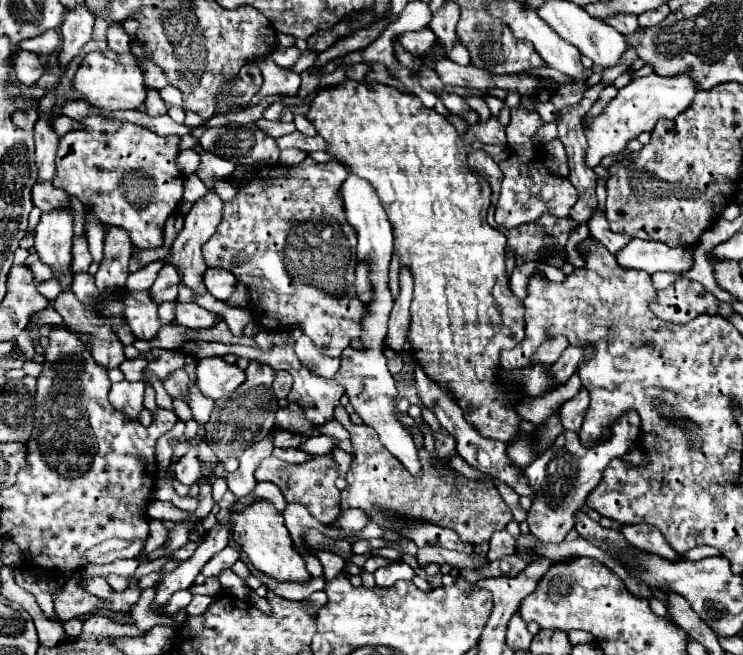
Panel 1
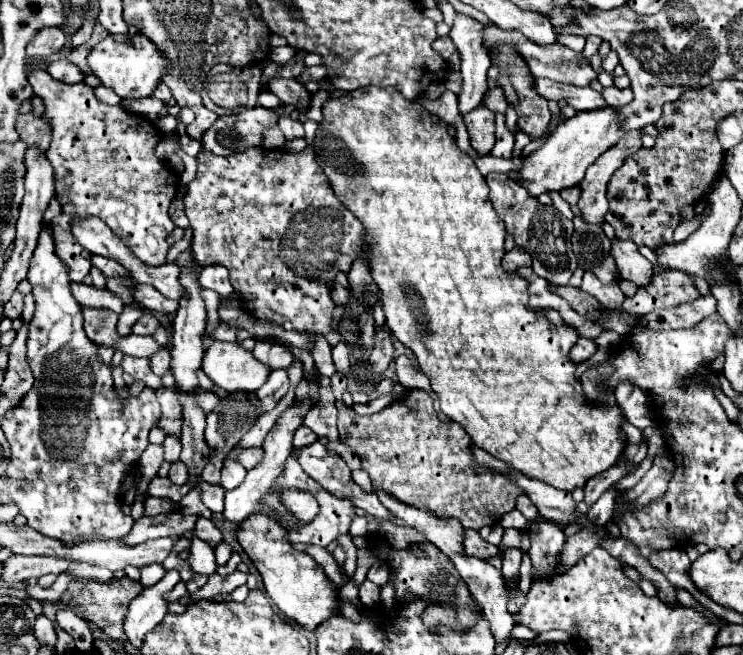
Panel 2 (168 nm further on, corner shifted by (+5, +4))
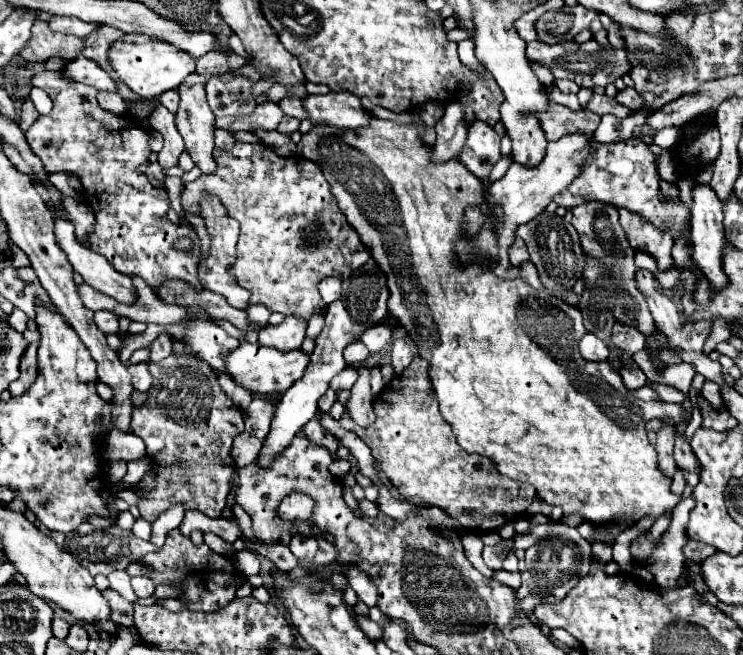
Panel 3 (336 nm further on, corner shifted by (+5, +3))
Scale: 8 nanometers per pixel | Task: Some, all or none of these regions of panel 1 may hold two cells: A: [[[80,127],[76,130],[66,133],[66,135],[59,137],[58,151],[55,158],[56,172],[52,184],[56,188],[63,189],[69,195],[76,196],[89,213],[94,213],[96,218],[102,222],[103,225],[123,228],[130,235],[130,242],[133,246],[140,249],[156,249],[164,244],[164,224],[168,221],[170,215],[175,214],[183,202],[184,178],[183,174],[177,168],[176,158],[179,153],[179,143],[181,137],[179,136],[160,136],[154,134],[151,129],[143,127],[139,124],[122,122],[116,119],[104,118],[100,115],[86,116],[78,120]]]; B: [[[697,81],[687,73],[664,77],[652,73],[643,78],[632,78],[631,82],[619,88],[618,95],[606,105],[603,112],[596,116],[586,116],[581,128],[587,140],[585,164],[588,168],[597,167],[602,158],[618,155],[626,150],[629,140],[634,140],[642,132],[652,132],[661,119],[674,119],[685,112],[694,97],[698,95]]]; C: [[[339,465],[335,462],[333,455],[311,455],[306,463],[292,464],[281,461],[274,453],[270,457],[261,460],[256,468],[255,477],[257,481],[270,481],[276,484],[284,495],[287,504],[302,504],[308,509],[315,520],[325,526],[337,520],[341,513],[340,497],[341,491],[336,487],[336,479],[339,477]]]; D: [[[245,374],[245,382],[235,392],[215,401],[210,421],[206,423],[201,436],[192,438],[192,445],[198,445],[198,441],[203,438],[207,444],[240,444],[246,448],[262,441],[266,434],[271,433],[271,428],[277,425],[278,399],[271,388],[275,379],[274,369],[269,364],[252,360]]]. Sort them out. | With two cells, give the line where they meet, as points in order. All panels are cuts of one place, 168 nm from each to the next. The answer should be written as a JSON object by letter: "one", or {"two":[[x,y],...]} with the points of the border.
{"A":"one","B":"one","C":"one","D":"one"}

